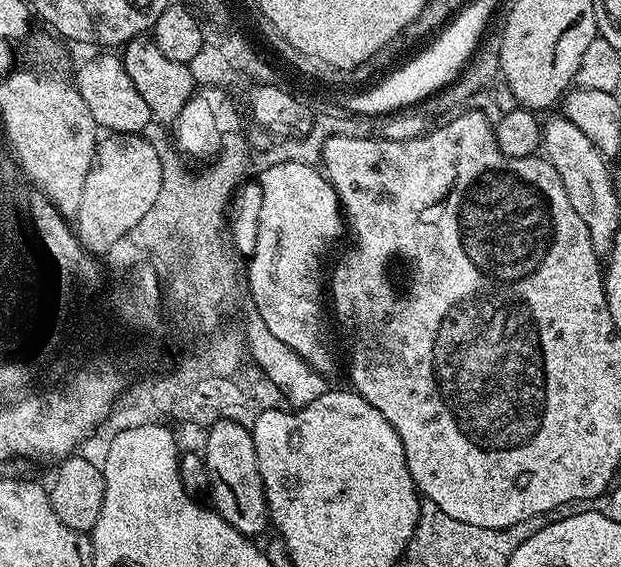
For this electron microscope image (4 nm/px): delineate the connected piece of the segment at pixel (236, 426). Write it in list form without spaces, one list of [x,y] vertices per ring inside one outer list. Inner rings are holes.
[[[224,418],[209,426],[205,433],[204,456],[210,476],[209,504],[215,513],[219,513],[228,524],[236,527],[236,531],[240,531],[245,537],[257,538],[257,533],[268,529],[268,514],[260,479],[260,463],[256,463],[253,432],[232,419]]]

